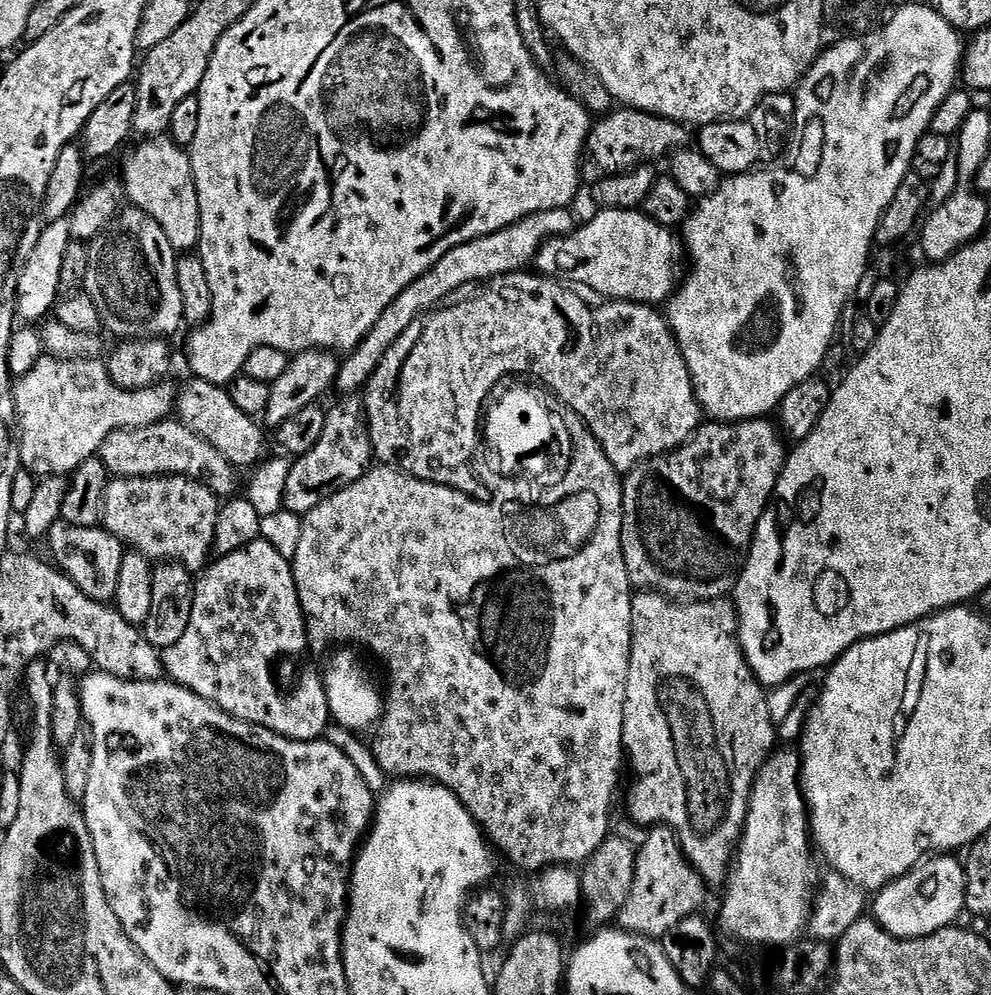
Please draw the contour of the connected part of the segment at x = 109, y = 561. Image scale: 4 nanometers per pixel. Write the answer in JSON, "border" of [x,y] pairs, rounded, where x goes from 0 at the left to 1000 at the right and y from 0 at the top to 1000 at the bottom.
{"border":[[[59,526],[47,537],[46,546],[52,554],[51,562],[55,570],[77,586],[79,593],[92,603],[113,605],[119,593],[119,577],[123,573],[123,561],[127,551],[119,541],[105,534],[104,530],[84,531],[67,526]]]}

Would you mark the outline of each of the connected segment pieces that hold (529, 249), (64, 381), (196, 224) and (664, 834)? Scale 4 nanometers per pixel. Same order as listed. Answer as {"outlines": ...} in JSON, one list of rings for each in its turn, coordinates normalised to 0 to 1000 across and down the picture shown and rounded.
{"outlines":[[[[576,208],[560,209],[528,217],[523,223],[507,231],[478,239],[474,243],[466,243],[466,247],[458,247],[454,255],[446,255],[437,269],[430,271],[426,279],[414,283],[414,287],[410,287],[410,291],[406,291],[406,295],[402,295],[402,299],[398,299],[394,308],[390,308],[385,320],[377,324],[369,340],[365,340],[363,347],[346,359],[338,393],[343,398],[366,395],[371,388],[371,381],[377,376],[377,372],[381,372],[381,364],[385,364],[385,360],[390,360],[390,352],[394,352],[394,348],[398,348],[398,344],[402,344],[402,340],[410,336],[414,324],[446,305],[451,297],[458,295],[458,291],[466,291],[466,287],[479,281],[493,281],[499,277],[530,272],[540,262],[543,251],[552,241],[558,241],[560,237],[573,237],[583,227],[583,220],[577,212]]],[[[43,357],[34,368],[34,372],[30,372],[30,376],[19,379],[14,386],[14,399],[16,402],[16,425],[18,431],[18,445],[20,447],[20,464],[25,474],[31,474],[37,480],[45,478],[64,478],[76,474],[79,468],[83,468],[83,464],[90,462],[92,458],[98,457],[103,448],[103,444],[107,444],[107,440],[111,440],[111,436],[115,436],[121,430],[142,430],[143,428],[151,428],[159,425],[160,422],[171,421],[175,417],[178,408],[179,391],[173,390],[170,384],[161,384],[152,390],[143,390],[141,392],[127,392],[120,390],[111,380],[109,375],[109,367],[101,360],[62,360],[59,358]]],[[[165,135],[142,140],[140,144],[125,161],[123,180],[126,198],[163,227],[168,239],[172,239],[172,247],[179,254],[193,254],[202,244],[202,208],[194,158]]],[[[662,830],[642,852],[640,886],[632,911],[628,911],[624,929],[629,936],[655,943],[669,943],[684,927],[705,918],[710,909],[710,883],[702,877],[686,853],[678,832]]]]}

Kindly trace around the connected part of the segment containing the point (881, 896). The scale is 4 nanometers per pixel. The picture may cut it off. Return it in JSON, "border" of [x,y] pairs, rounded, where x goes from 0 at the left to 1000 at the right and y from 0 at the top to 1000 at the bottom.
{"border":[[[945,858],[939,862],[933,863],[924,869],[919,876],[908,880],[901,888],[896,888],[893,892],[887,893],[882,901],[882,913],[884,917],[882,924],[899,941],[905,941],[911,945],[921,945],[942,939],[952,933],[960,933],[966,928],[969,917],[974,916],[973,904],[975,903],[975,886],[973,881],[973,868],[965,865],[966,861],[961,858]]]}

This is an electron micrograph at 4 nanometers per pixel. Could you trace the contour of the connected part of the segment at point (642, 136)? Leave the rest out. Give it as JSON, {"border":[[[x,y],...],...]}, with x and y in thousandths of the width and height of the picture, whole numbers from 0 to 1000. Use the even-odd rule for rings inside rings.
{"border":[[[633,107],[623,108],[621,111],[614,114],[613,117],[606,117],[604,120],[598,124],[594,135],[593,135],[593,144],[589,146],[589,156],[587,158],[587,173],[590,178],[594,177],[594,182],[600,183],[602,181],[610,181],[613,177],[621,177],[624,173],[632,173],[636,169],[642,169],[645,165],[653,165],[655,163],[663,163],[662,161],[666,161],[673,158],[675,155],[691,148],[695,144],[694,141],[694,133],[695,130],[691,128],[691,126],[683,125],[681,121],[671,121],[668,117],[661,117],[659,113],[649,113],[648,111],[644,111],[643,109],[636,109]]]}

